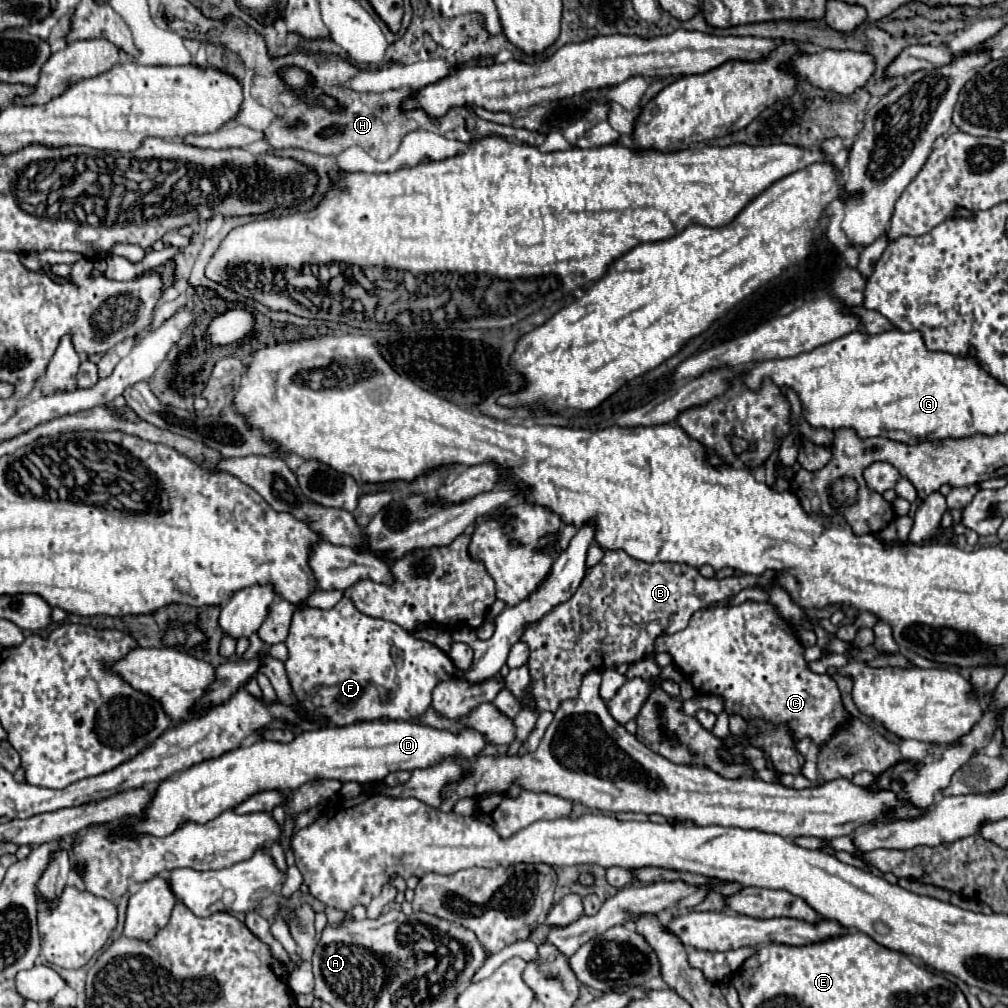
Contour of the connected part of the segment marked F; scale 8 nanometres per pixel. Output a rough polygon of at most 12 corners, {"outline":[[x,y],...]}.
{"outline":[[348,598],[296,612],[292,690],[320,726],[414,720],[456,674]]}

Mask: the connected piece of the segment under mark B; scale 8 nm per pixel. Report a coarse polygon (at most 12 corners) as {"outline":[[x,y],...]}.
{"outline":[[606,552],[568,602],[526,628],[536,712],[586,672],[652,654],[656,636],[776,572],[704,578]]}

